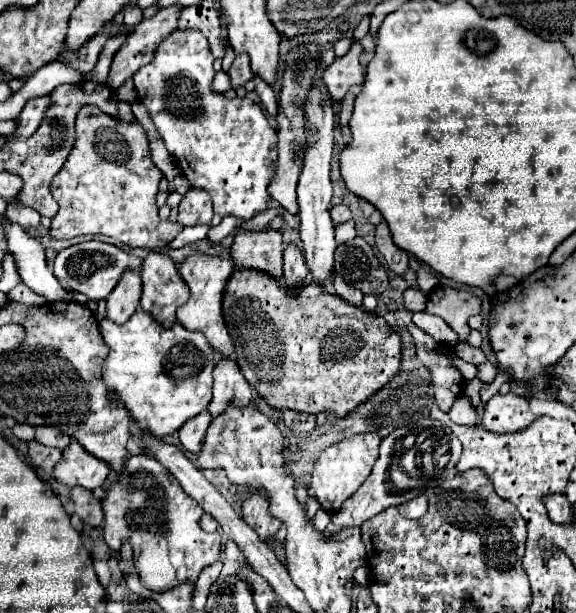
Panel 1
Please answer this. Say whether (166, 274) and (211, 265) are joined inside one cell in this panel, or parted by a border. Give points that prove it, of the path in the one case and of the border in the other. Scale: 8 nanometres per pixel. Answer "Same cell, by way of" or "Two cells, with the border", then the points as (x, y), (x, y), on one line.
Two cells, with the border (177, 323), (177, 309), (190, 299), (188, 285), (184, 282), (179, 269)

